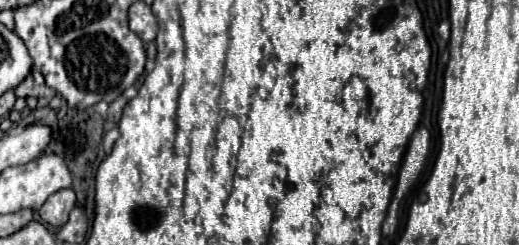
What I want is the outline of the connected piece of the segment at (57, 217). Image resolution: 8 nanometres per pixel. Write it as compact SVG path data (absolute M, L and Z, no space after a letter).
M59 189L43 203L39 209L41 221L45 221L51 227L61 227L67 221L69 211L75 207L75 193L73 189Z

